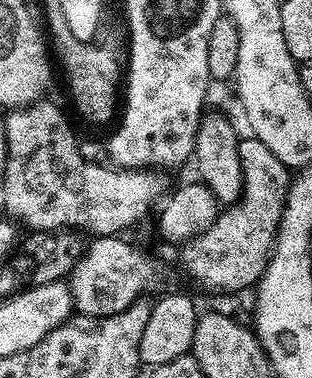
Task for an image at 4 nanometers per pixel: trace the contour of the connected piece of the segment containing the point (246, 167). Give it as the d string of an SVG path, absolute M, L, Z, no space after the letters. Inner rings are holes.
M253 135L248 136L248 141L247 138L240 140L239 158L243 172L243 193L239 200L224 208L218 219L201 235L186 242L179 253L184 271L197 284L207 289L220 289L223 293L239 293L242 289L258 286L275 248L275 230L283 217L289 188L287 166Z

